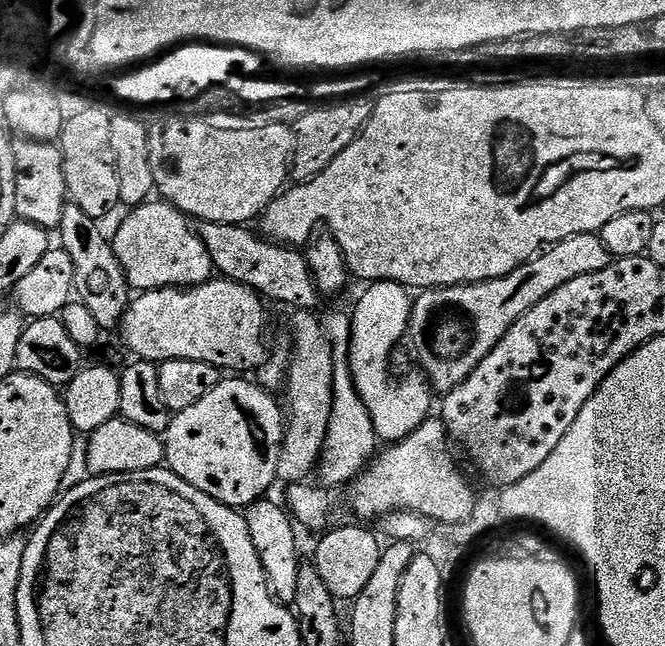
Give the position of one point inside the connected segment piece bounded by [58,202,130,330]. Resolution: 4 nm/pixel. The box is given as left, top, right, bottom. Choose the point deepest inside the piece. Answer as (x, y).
(101, 285)

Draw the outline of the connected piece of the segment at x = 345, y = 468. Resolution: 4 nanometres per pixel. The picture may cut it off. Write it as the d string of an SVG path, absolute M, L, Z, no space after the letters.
M346 311L323 313L322 323L324 333L332 344L334 358L334 398L332 399L332 413L330 426L326 430L324 452L320 456L318 476L321 476L325 485L344 484L360 475L365 469L366 462L372 460L378 448L378 437L371 421L371 412L366 402L359 394L352 377L352 363L348 360L348 351L352 345L352 317Z

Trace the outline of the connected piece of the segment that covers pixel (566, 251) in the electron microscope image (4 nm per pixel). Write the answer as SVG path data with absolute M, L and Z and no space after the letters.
M587 232L558 241L502 278L421 291L412 305L410 341L416 347L417 358L429 372L427 375L433 389L447 394L454 386L470 378L482 358L502 342L508 328L514 326L522 314L574 278L606 270L613 259L599 235Z

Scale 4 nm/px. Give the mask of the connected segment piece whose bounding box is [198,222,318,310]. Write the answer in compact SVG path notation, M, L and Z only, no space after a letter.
M204 222L198 231L212 259L213 269L221 277L237 280L248 288L255 289L261 297L280 304L293 304L293 309L308 310L313 307L318 289L308 265L308 257L299 247L281 244L265 238L259 231L251 232L251 227L242 224L213 224Z

